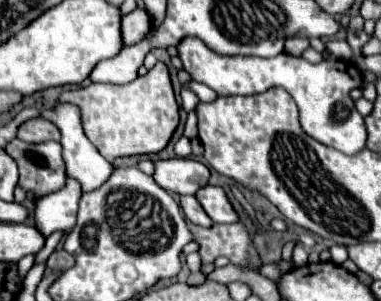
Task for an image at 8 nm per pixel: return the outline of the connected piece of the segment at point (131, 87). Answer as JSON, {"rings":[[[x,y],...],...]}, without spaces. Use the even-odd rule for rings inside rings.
{"rings":[[[156,63],[146,75],[136,77],[126,85],[90,83],[82,89],[64,91],[60,95],[60,101],[70,101],[80,107],[86,137],[110,163],[116,157],[124,155],[162,151],[168,145],[180,119],[168,67],[164,63]]]}

